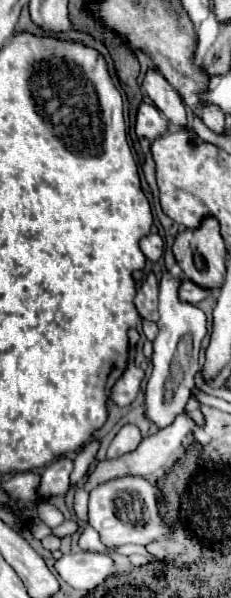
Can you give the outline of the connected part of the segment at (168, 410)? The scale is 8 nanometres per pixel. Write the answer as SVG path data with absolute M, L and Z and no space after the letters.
M163 272L159 284L159 334L153 342L153 374L145 392L145 414L157 426L167 426L185 408L191 396L189 390L193 388L193 376L199 370L197 356L201 350L201 342L209 336L207 318L203 310L199 310L195 304L183 302L179 298L179 286L181 280L175 280L169 272Z

